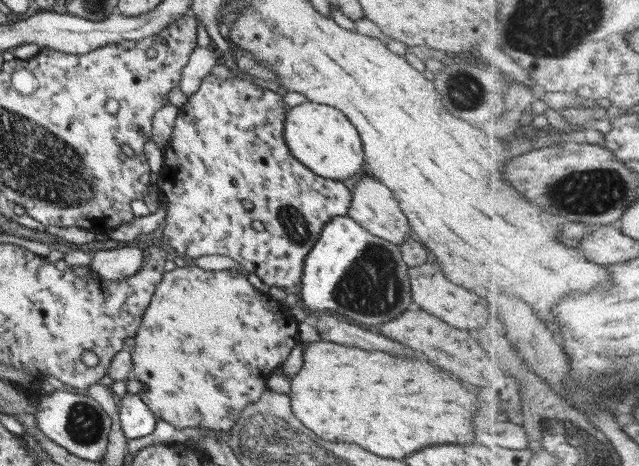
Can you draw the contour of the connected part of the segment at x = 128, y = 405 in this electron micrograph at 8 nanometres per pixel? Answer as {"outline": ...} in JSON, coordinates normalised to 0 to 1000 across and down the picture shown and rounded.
{"outline":[[[196,843],[185,876],[186,908],[199,942],[232,936],[241,923],[244,897],[213,843]]]}

